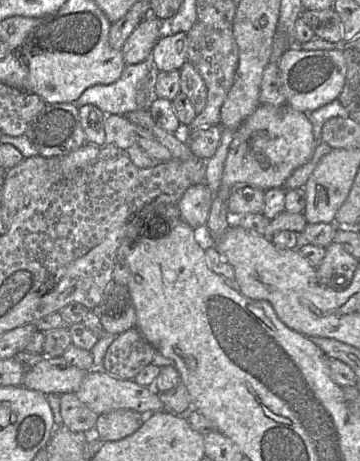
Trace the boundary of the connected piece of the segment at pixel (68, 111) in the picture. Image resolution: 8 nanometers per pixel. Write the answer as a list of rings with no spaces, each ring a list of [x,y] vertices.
[[[75,103],[46,104],[24,135],[45,158],[68,155],[86,144]]]

